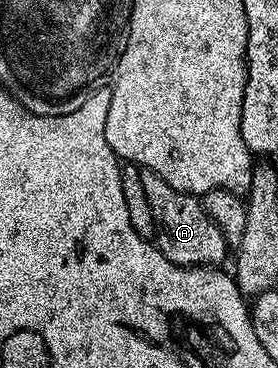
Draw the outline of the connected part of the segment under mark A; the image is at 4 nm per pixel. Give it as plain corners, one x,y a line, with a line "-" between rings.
140,170
142,191
146,191
146,203
154,215
156,236
154,244
160,254
170,259
175,265
185,267
216,267
221,264
227,253
230,253
228,240
218,231
218,227
206,215
203,204
193,194
183,193
170,183
166,183
154,171

